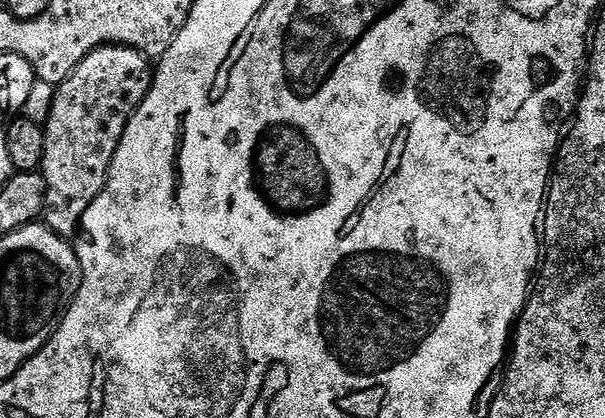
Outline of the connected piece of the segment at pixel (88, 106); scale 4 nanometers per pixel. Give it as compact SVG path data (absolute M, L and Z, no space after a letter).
M104 45L86 55L70 76L55 86L50 115L43 123L46 199L42 221L58 236L65 239L77 236L86 207L94 203L106 183L124 128L152 86L153 72L149 58L136 49Z

